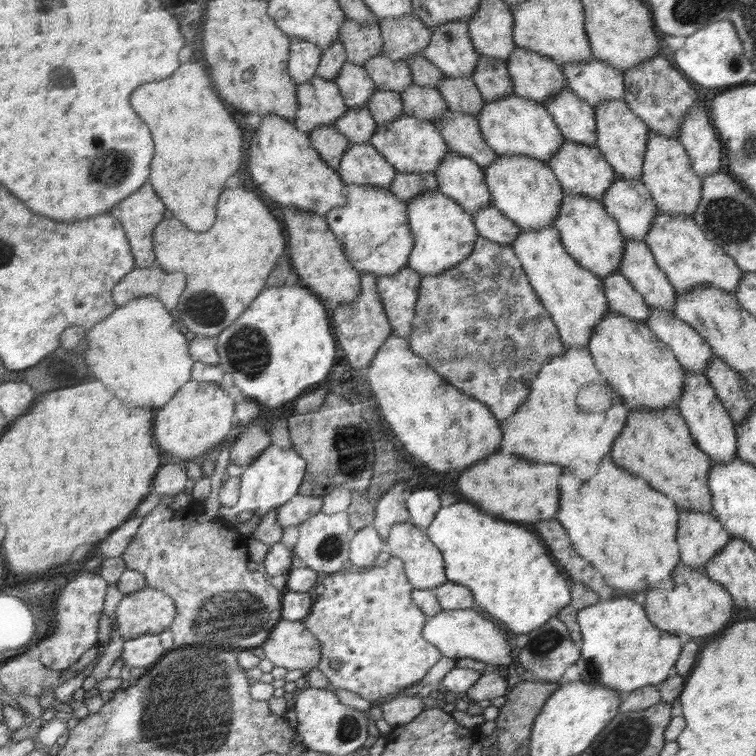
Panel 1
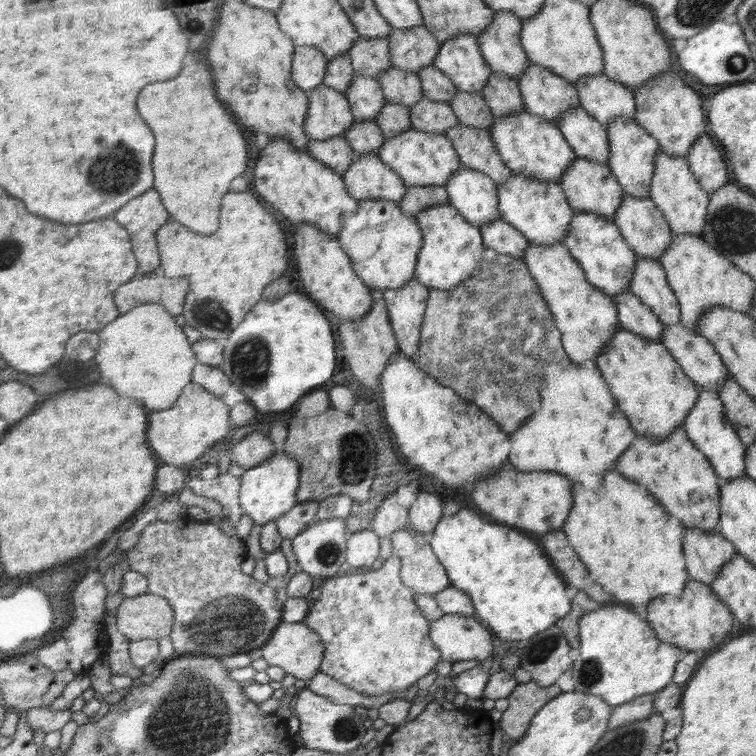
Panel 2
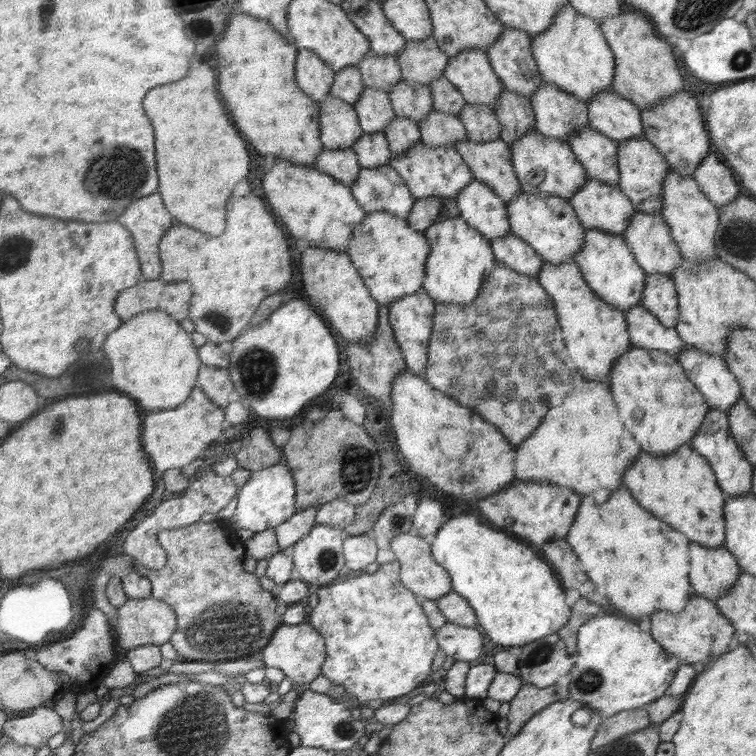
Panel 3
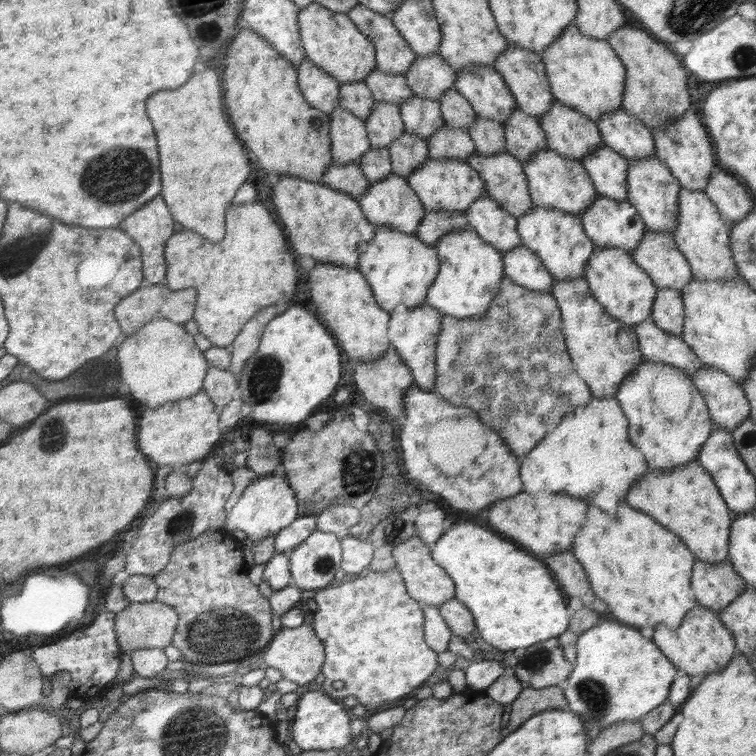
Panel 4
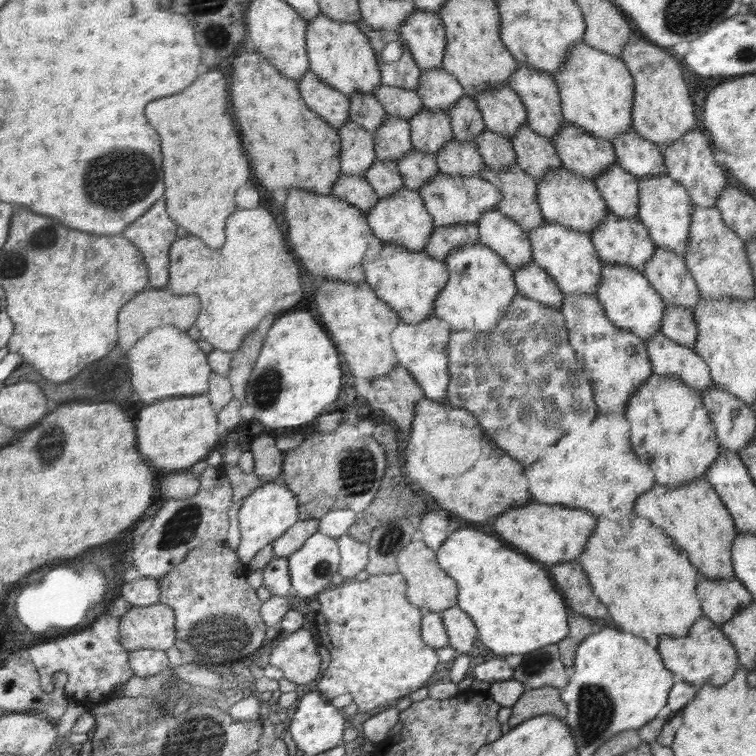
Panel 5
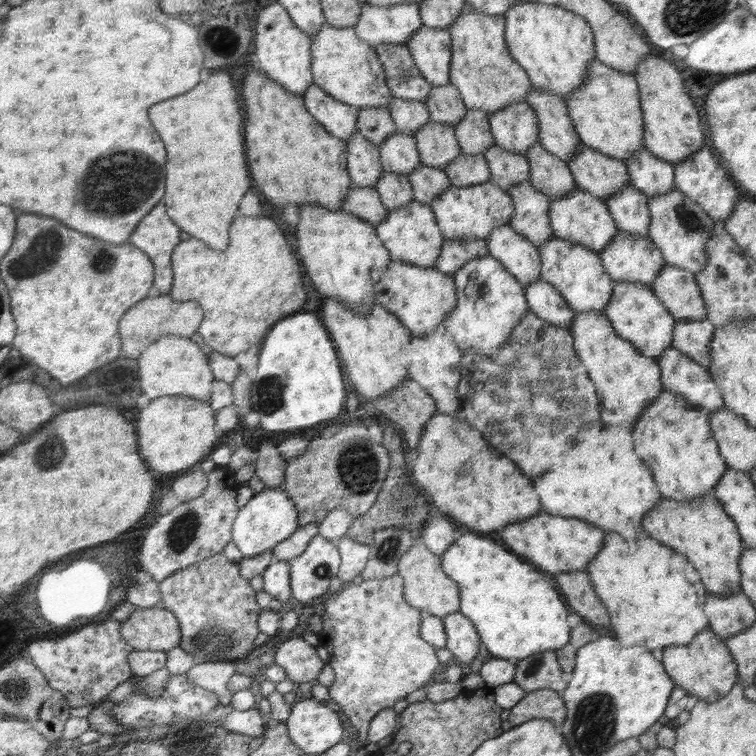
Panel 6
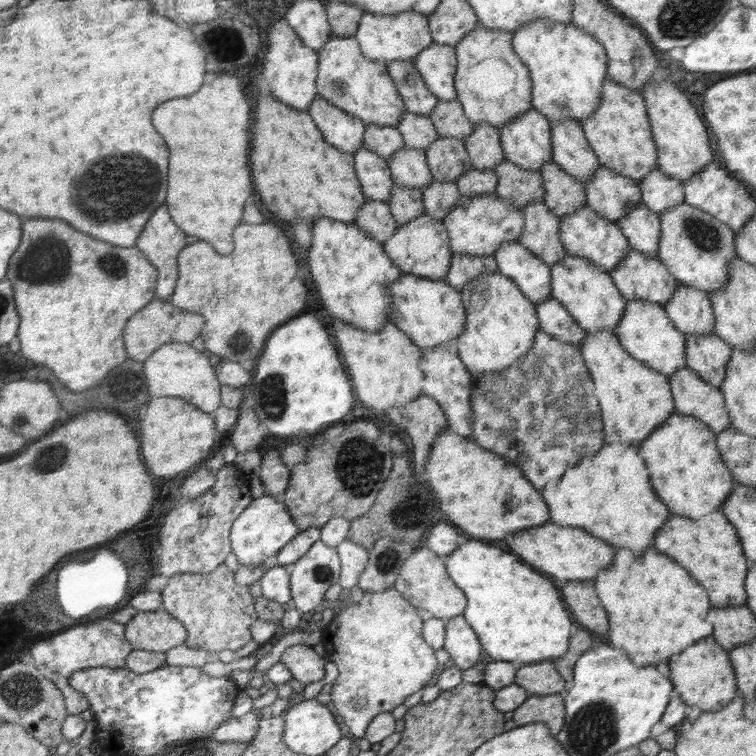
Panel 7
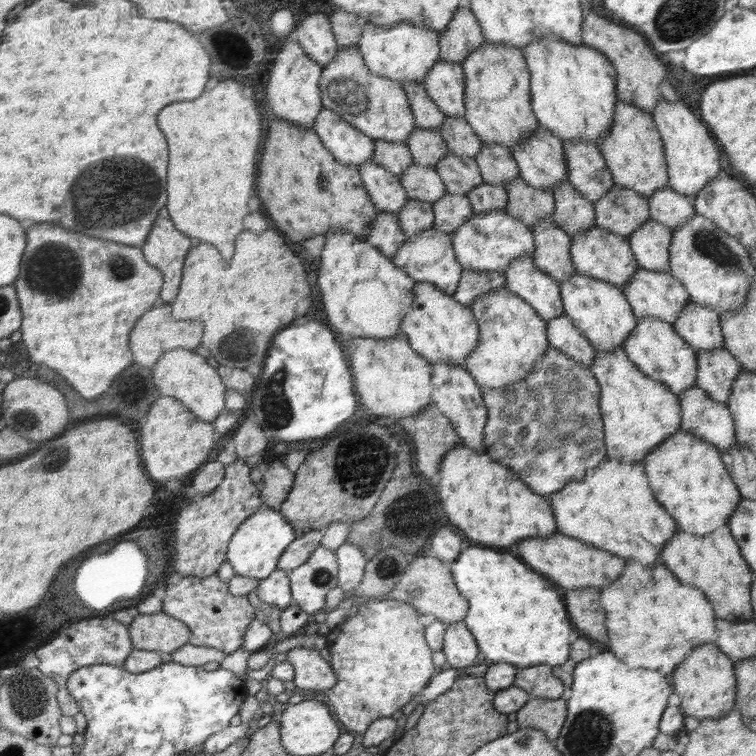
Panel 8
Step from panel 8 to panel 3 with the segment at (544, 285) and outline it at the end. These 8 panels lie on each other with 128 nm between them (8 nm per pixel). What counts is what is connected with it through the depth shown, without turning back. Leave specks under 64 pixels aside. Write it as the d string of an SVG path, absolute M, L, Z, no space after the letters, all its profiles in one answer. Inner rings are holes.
M474 180L464 188L464 192L458 198L454 199L459 217L483 233L488 240L510 234L507 201L487 184Z

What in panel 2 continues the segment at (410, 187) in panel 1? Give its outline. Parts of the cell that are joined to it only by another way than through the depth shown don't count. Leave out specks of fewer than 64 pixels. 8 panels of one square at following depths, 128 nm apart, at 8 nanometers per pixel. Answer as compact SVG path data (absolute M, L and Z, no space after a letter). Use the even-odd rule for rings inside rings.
M414 185L408 187L408 192L403 196L399 207L408 216L417 217L417 214L422 209L427 209L433 206L438 206L444 203L449 203L446 186L432 185L428 187L421 187Z

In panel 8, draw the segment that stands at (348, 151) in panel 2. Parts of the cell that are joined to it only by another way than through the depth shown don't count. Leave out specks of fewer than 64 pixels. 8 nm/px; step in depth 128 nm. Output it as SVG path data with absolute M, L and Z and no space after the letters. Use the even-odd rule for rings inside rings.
M379 211L372 220L367 234L367 240L375 245L384 256L393 257L408 240L408 236L401 228L399 217L390 211Z

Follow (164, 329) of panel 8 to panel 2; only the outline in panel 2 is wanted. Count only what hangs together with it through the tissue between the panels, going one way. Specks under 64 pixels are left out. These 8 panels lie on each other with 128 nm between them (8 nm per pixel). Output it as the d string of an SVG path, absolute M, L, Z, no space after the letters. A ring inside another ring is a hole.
M152 272L136 277L120 287L115 301L122 314L126 314L144 303L164 305L172 316L183 314L190 281L184 277L164 277L160 272Z

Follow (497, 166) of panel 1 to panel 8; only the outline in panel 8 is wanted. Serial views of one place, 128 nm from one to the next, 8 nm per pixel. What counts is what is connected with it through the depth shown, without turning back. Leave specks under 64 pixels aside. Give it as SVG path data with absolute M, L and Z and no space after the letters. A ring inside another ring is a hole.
M579 272L571 278L564 279L560 286L564 312L589 343L597 351L622 349L624 342L632 336L632 332L638 326L638 319L623 290L609 282L584 276Z

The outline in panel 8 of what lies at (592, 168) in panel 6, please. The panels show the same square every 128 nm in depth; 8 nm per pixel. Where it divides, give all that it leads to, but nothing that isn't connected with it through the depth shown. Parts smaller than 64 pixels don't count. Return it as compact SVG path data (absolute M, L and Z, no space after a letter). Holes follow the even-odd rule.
M614 184L614 188L607 192L604 198L594 203L595 224L611 233L623 236L630 241L630 236L639 230L644 223L650 220L650 201L646 200L642 194L622 188Z

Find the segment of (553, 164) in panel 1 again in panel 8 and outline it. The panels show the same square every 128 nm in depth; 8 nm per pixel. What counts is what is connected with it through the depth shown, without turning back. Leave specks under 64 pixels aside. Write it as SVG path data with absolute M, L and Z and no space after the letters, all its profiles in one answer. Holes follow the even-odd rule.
M639 267L636 276L622 290L637 318L660 319L671 325L690 302L686 286L666 271Z

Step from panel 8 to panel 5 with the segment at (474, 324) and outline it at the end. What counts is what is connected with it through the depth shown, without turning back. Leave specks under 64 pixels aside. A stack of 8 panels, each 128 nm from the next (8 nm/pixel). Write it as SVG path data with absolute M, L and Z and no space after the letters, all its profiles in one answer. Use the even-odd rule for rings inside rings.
M383 245L380 255L371 254L364 264L366 269L366 282L381 301L390 305L406 324L422 323L424 319L434 314L438 296L447 288L450 272L444 262L431 257L427 251L411 251L398 245Z

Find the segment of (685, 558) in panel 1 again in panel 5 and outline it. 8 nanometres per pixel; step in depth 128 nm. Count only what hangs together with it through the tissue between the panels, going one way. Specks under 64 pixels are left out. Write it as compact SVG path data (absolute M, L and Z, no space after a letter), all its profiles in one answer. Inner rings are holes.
M702 575L699 577L700 588L696 595L702 600L704 615L720 627L754 602L751 591L736 578L710 580Z

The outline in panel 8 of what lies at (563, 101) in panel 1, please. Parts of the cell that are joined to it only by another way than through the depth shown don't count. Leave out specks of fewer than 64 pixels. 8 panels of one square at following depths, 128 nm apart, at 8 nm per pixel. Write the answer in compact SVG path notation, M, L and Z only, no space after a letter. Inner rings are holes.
M650 218L630 236L630 245L639 267L651 271L670 272L672 230Z

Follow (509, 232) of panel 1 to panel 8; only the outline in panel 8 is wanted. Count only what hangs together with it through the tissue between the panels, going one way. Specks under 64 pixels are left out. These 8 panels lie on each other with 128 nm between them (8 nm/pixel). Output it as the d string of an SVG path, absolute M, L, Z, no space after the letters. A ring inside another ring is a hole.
M565 314L559 318L547 321L547 339L551 348L557 348L560 352L579 361L585 367L589 367L597 350L589 343L589 340L574 326L574 323Z

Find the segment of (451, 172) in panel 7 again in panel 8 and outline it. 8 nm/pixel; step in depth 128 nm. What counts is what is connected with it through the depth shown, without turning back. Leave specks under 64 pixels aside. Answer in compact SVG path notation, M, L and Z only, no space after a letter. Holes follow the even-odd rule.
M446 153L436 164L435 171L442 177L450 194L470 194L474 188L484 184L483 177L474 158Z

